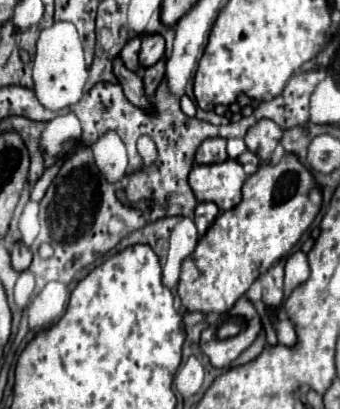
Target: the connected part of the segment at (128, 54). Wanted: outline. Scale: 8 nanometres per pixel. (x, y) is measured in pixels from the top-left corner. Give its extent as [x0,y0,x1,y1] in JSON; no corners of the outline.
[120,37,140,71]

